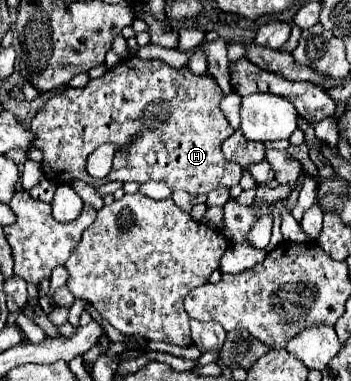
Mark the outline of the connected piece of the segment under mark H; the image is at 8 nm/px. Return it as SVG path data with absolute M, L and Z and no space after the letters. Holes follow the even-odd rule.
M126 57L116 67L108 69L104 77L92 79L84 89L62 89L50 97L44 107L34 115L30 131L36 135L36 147L42 151L42 171L44 177L56 185L70 183L72 179L86 181L92 187L100 187L110 181L162 181L172 191L182 189L190 195L208 195L216 187L234 187L238 185L244 169L236 163L224 159L220 145L228 139L234 129L220 111L222 89L216 81L206 75L192 75L188 69L174 69L164 61ZM102 143L116 143L114 165L108 177L94 179L86 171L88 155Z

